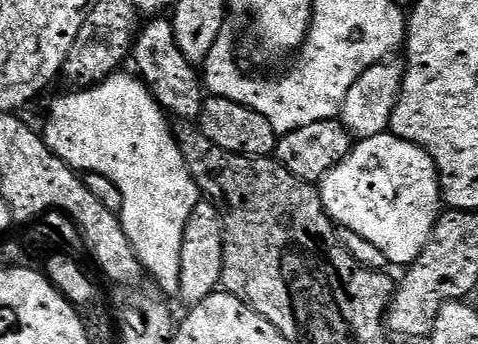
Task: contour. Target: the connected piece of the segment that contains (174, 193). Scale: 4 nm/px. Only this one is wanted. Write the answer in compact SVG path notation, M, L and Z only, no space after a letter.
M117 71L88 87L78 88L78 93L55 98L49 111L47 144L49 150L70 169L82 174L107 175L107 179L119 187L119 195L123 195L123 207L119 214L121 226L141 261L142 270L157 280L156 288L162 294L176 294L181 287L183 235L191 219L191 211L195 211L197 206L199 190L189 173L171 125L169 129L170 118L165 110L157 104L149 86L140 76L123 72Z

